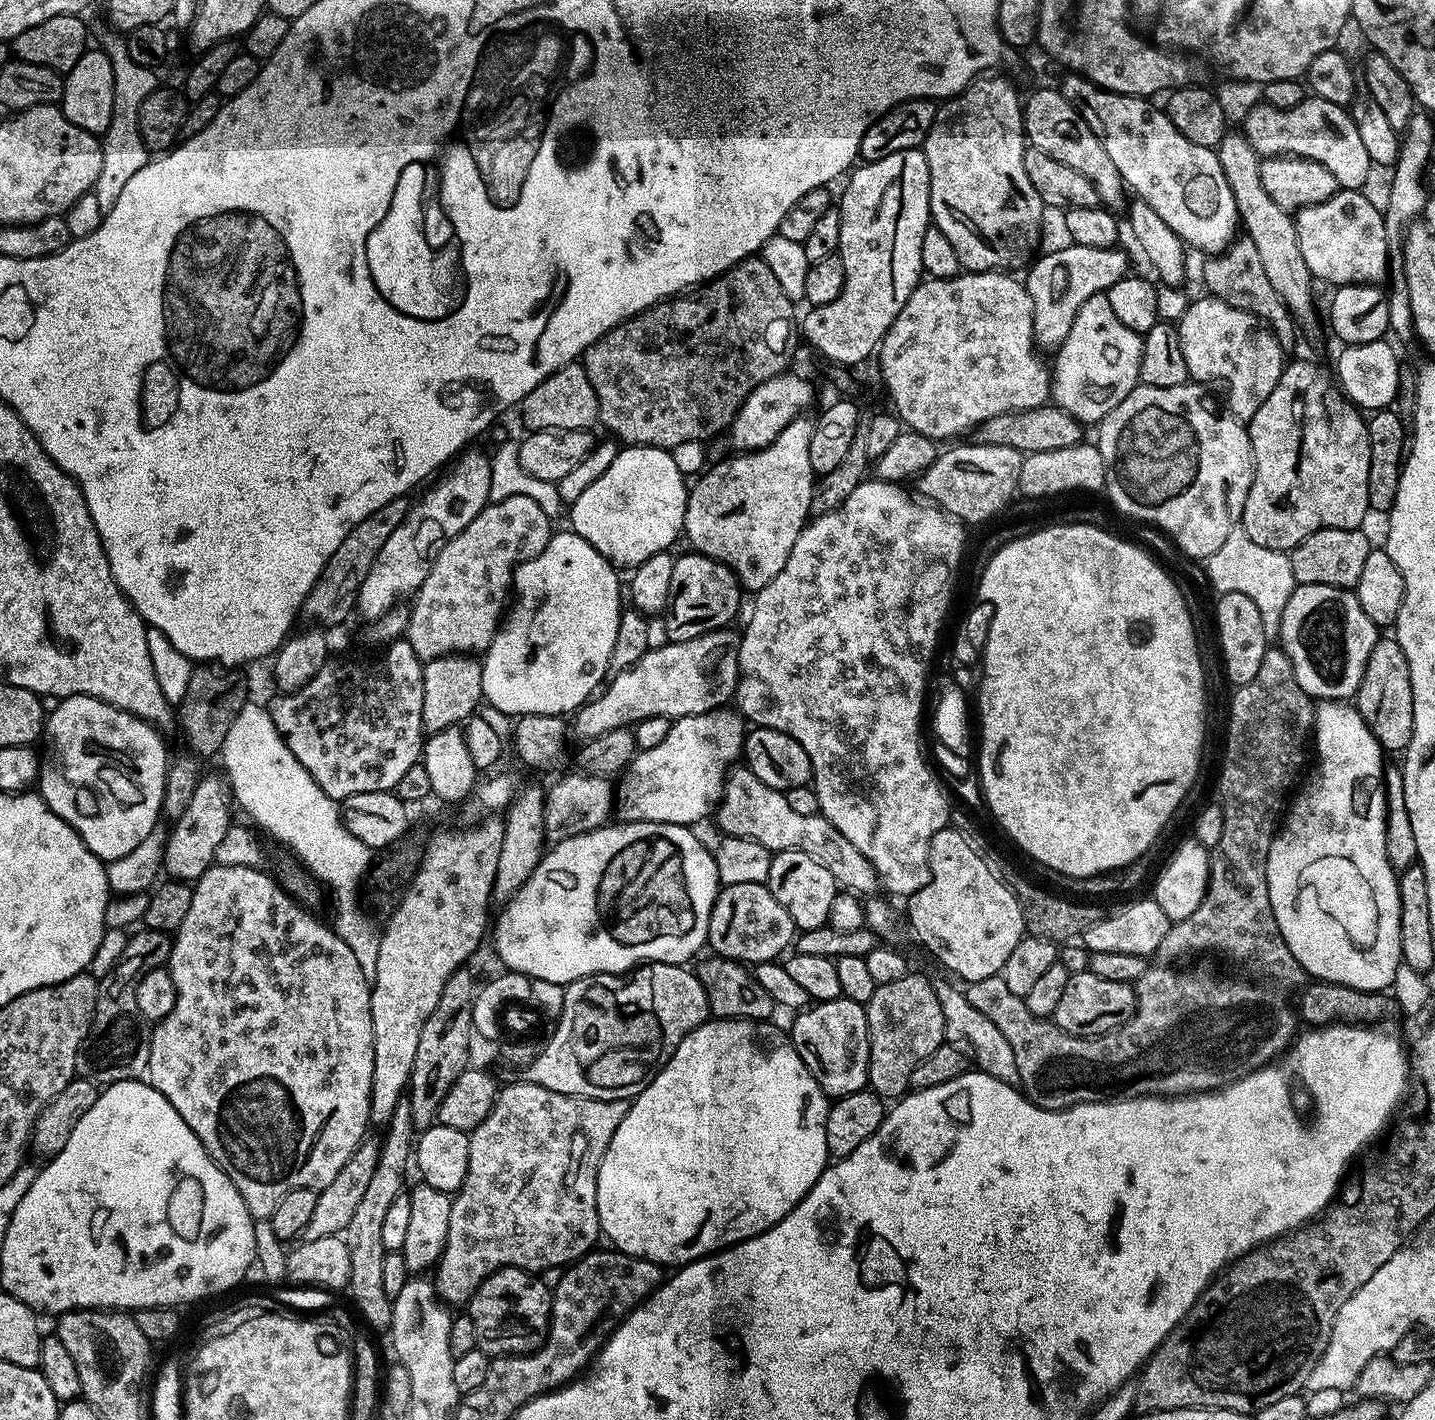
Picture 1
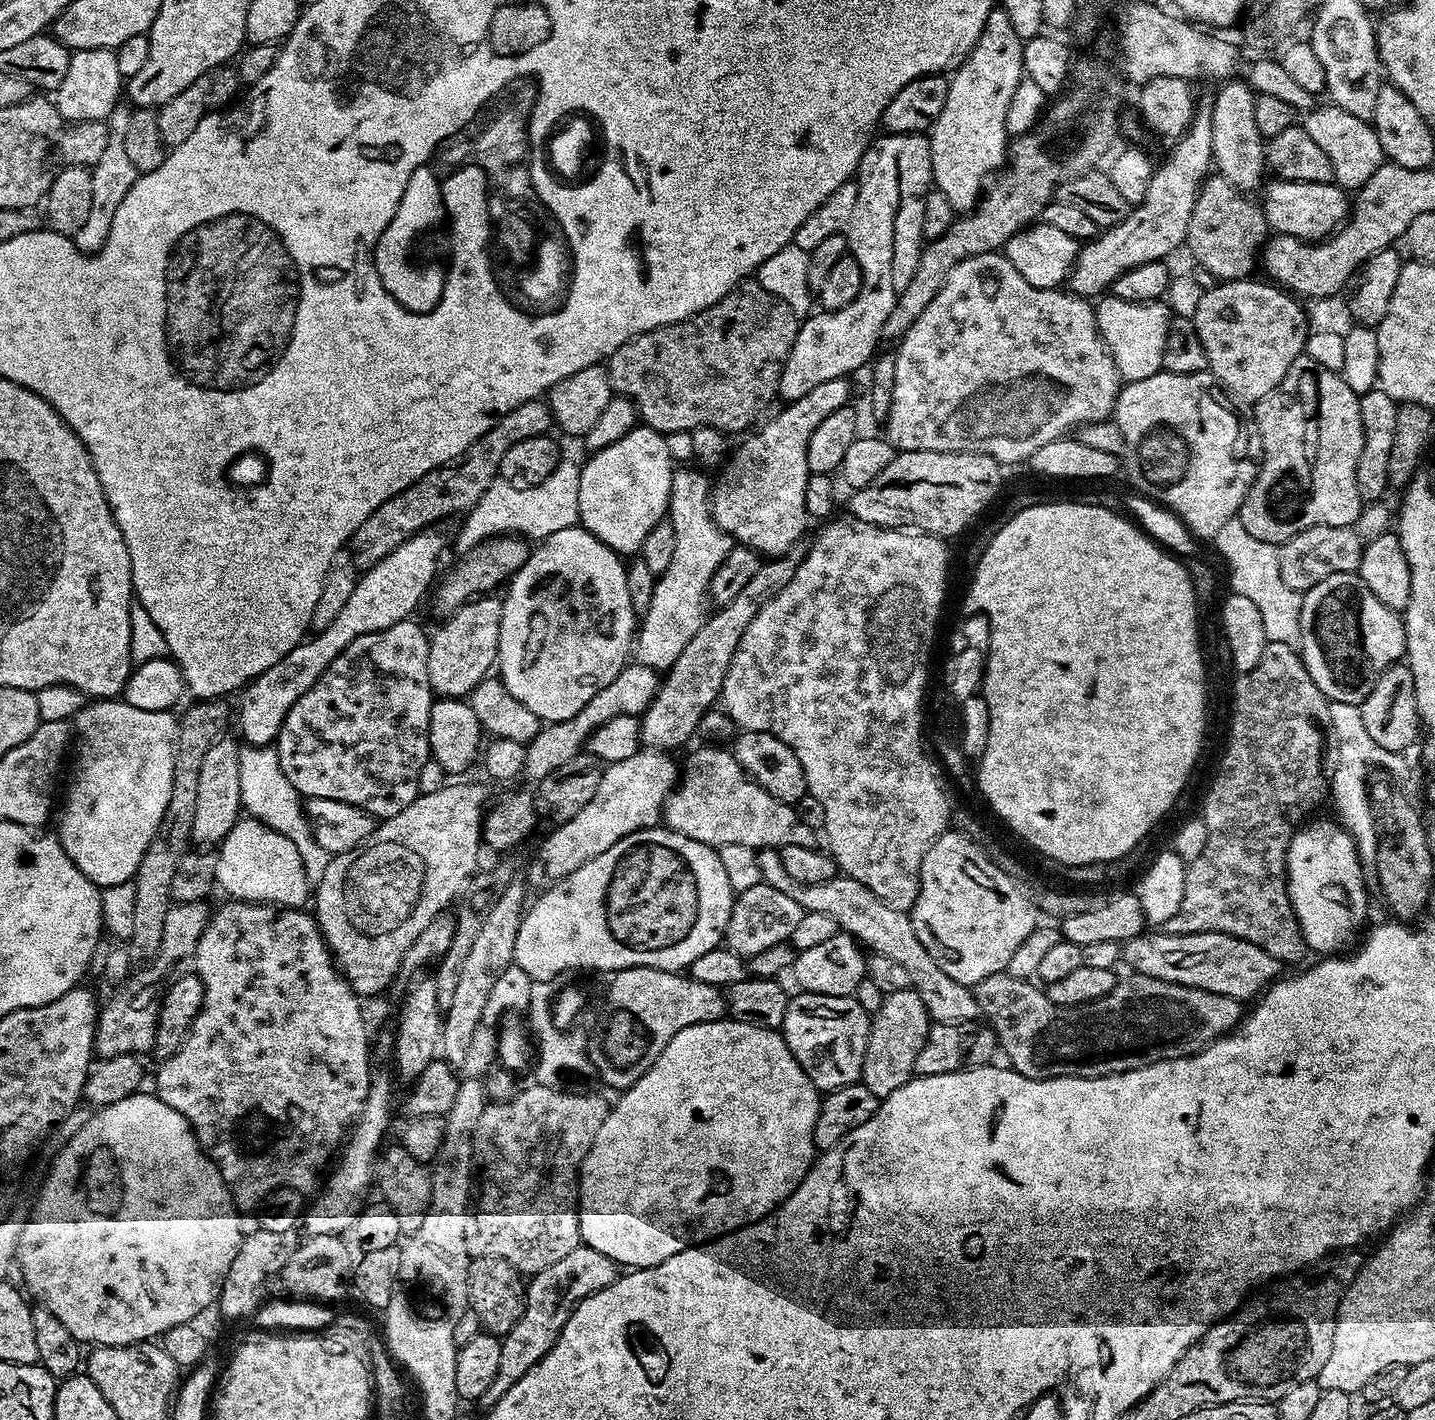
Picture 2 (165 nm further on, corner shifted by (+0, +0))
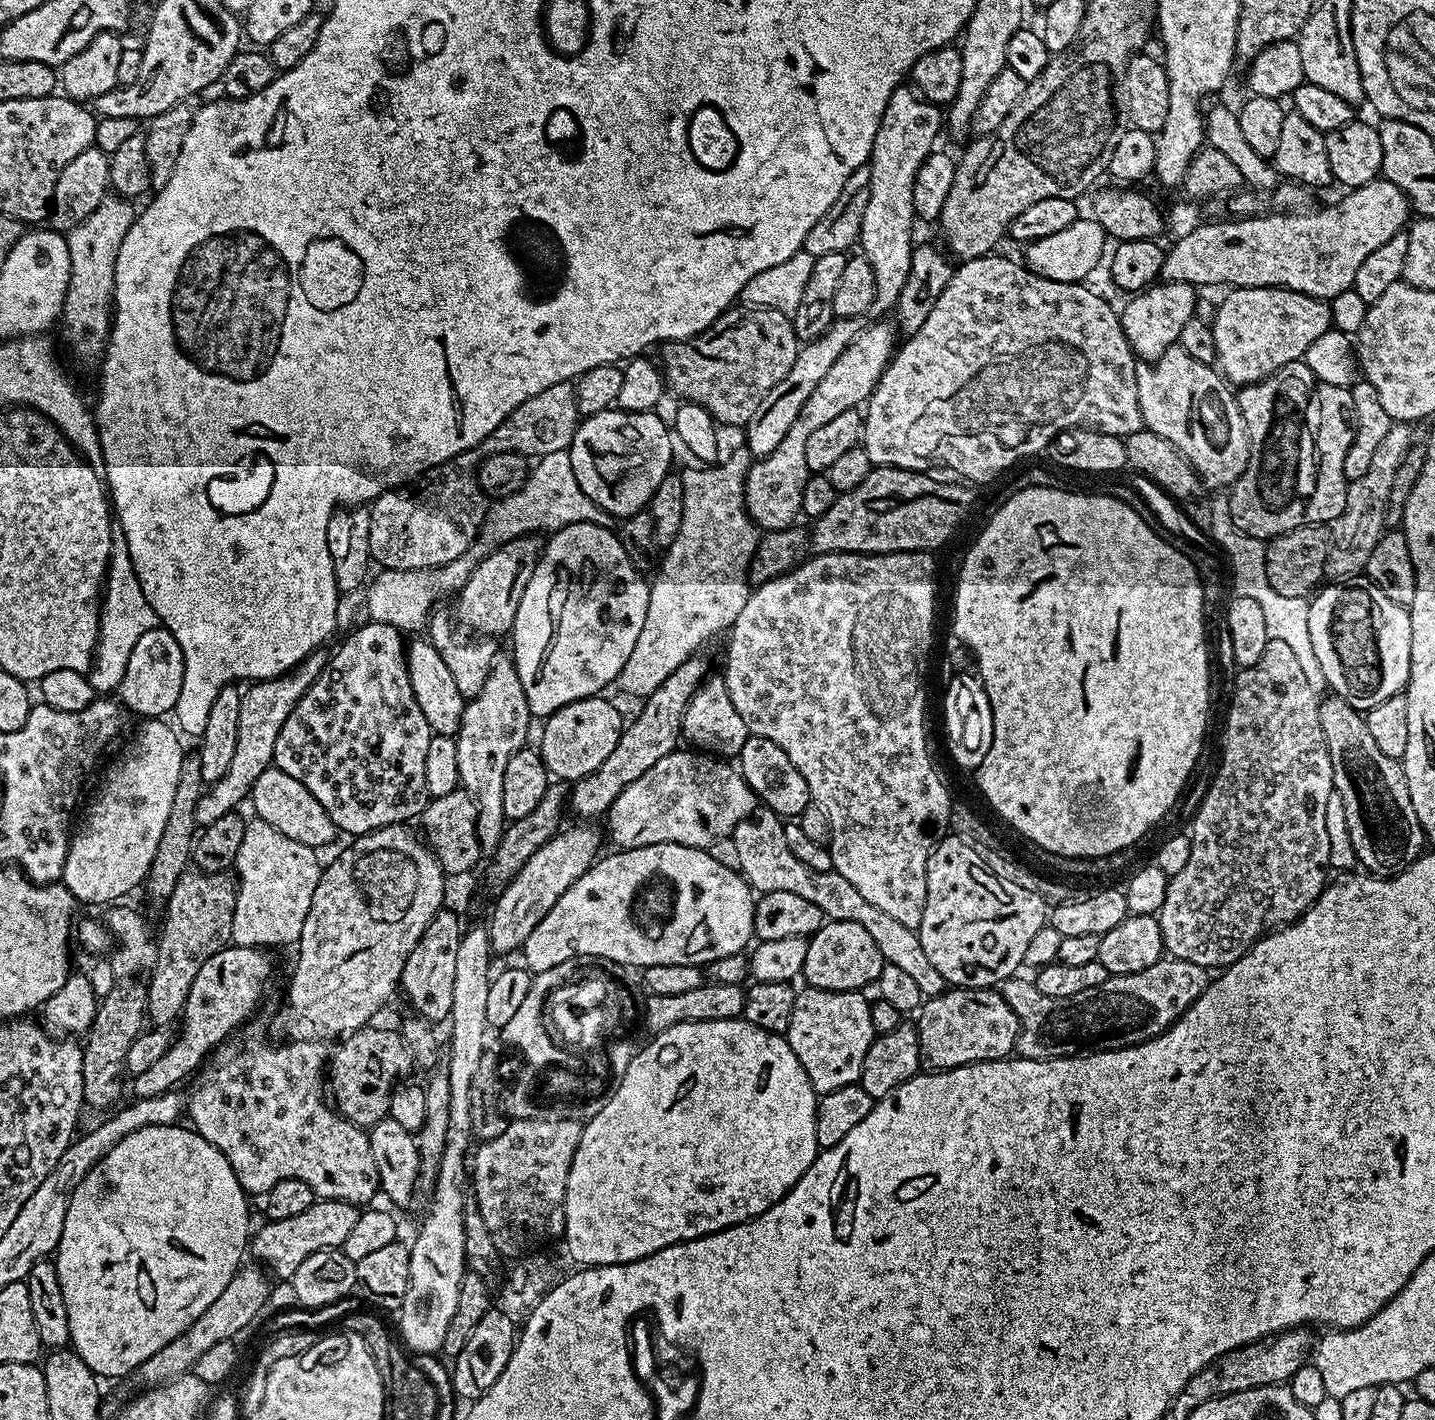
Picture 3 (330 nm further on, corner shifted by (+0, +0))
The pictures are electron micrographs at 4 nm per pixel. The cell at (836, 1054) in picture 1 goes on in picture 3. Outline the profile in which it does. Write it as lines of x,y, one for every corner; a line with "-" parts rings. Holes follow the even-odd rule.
805,987
797,991
786,1039
798,1062
802,1062
802,1070
806,1070
817,1094
850,1086
860,1079
862,1062
876,1036
870,1022
870,1000
864,995
860,990
827,992

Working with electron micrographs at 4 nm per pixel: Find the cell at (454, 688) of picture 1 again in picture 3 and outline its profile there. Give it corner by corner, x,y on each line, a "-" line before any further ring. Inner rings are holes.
535,535
519,536
505,544
495,545
491,549
493,552
489,556
487,553
477,563
470,578
460,587
455,597
457,600
454,616
461,629
469,628
472,631
469,633
480,638
507,637
511,633
514,618
518,614
518,602
522,602
522,594
540,560
542,544
536,540
539,539

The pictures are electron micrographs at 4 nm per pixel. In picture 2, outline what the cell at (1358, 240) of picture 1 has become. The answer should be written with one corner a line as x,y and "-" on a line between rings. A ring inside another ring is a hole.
1269,179
1263,185
1262,207
1269,229
1282,236
1296,236
1299,240
1319,242
1332,235
1344,223
1349,211
1350,200
1345,189
1335,182
1290,182

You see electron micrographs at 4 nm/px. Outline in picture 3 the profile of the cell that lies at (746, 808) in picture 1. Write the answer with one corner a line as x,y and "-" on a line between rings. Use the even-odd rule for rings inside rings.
677,750
666,754
666,758
654,762
654,766
650,766
650,770
642,774
642,778
630,782
630,786
626,786
626,790
622,790
618,798
614,798
606,813
606,836
607,839
608,836
612,839
613,849
623,850
651,844
681,844
707,850
713,841
731,837
738,822
749,819
752,813
757,811
756,796
739,771
733,765
732,768
728,765
731,763
727,759
697,750
687,751

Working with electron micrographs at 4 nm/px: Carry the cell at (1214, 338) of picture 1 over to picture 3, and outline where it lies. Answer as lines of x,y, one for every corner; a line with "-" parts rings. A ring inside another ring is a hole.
1232,288
1229,296
1216,305
1211,322
1214,330
1216,364
1225,380
1232,386
1257,384
1282,366
1301,359
1311,344
1333,327
1331,310
1323,300
1295,292
1289,288

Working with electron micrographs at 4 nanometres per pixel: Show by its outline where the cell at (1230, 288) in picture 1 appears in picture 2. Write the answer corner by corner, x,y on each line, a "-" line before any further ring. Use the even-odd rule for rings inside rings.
1219,174
1209,175
1200,186
1194,210
1190,214
1186,248
1192,251
1193,258
1213,276
1213,281
1246,280
1258,268
1258,257
1270,229
1263,207
1250,200
1252,199
1230,186
1230,182
1226,182
1226,178

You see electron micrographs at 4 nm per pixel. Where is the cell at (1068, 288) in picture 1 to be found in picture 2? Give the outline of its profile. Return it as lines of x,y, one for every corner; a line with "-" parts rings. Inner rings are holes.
1204,102
1196,109
1196,117
1187,132
1171,145
1168,157
1159,162
1148,180
1146,198
1129,211
1128,217
1113,228
1103,229
1077,251
1076,264
1068,273
1067,287
1077,296
1096,298
1107,293
1112,283
1134,266
1155,260
1167,261
1168,255
1188,239
1190,214
1196,196
1213,167
1210,142
1211,103

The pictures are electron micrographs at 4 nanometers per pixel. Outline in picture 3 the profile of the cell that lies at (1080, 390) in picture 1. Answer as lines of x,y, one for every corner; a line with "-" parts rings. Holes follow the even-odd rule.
1169,280
1135,293
1129,299
1132,301
1125,308
1119,309
1122,330
1133,352
1141,361
1157,360
1159,356
1166,354
1168,348
1173,347
1179,341
1182,326
1186,326
1186,322
1190,322
1190,318
1195,314
1197,297
1197,285
1189,284
1187,280
1182,282

